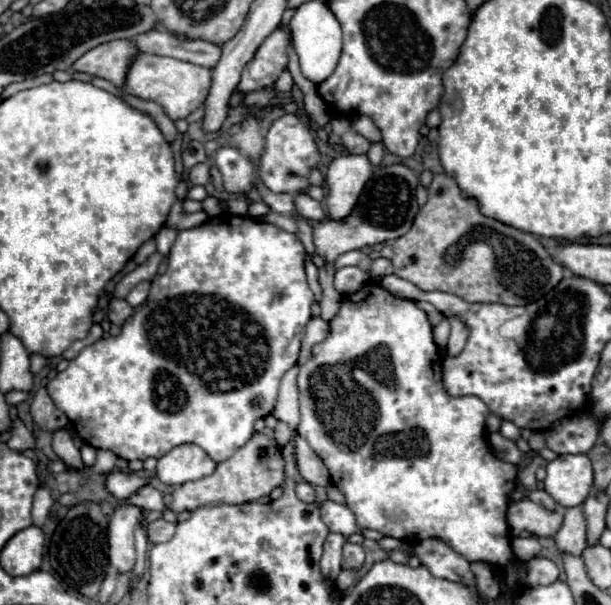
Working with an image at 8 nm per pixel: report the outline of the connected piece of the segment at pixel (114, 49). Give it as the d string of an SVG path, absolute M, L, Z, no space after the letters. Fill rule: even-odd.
M109 41L87 51L81 59L77 59L77 63L73 63L73 69L93 77L109 79L111 83L123 87L125 71L129 69L133 55L137 55L137 47L133 47L133 41Z

